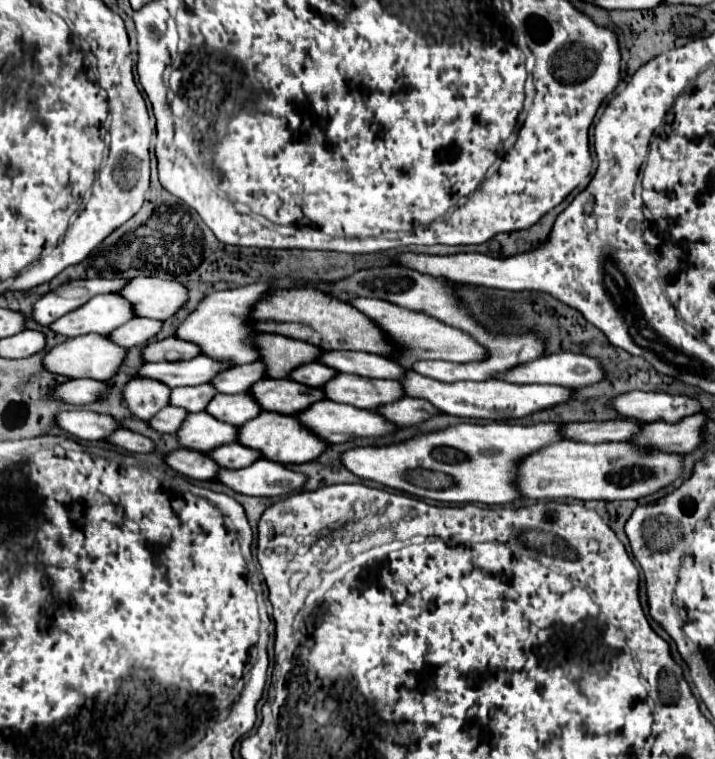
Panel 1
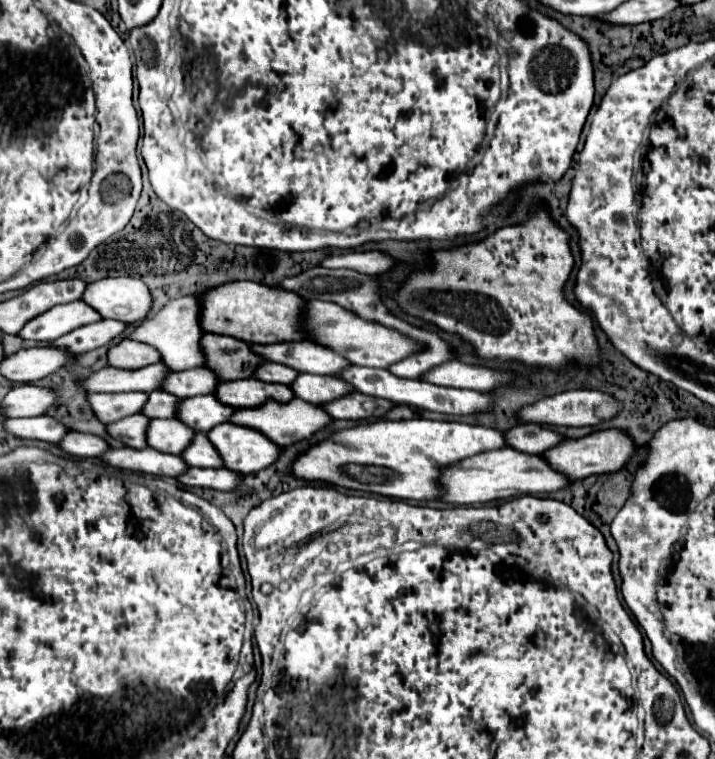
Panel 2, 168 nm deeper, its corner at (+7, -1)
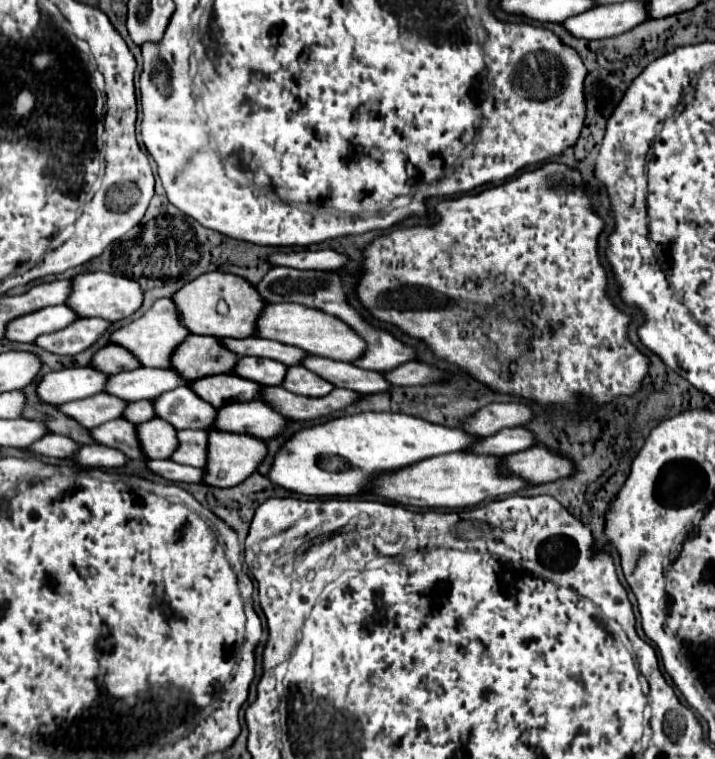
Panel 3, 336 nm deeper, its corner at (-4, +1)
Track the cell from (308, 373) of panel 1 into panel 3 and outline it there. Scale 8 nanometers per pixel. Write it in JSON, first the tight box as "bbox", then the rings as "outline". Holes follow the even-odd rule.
{"bbox":[234,357,286,385],"outline":[[[242,357],[234,369],[236,375],[256,381],[260,385],[282,385],[286,377],[286,365],[278,361],[258,359],[258,357]]]}

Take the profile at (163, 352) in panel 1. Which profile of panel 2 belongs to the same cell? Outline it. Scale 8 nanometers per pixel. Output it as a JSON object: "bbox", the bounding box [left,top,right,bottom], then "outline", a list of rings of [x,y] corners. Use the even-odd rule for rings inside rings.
{"bbox":[107,339,159,369],"outline":[[[123,339],[107,351],[107,365],[117,369],[141,369],[151,363],[159,363],[153,347],[143,347],[141,343]]]}

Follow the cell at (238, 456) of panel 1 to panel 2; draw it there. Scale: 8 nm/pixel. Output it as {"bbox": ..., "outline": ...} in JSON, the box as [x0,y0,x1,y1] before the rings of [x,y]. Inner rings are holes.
{"bbox":[179,433,221,467],"outline":[[[197,433],[193,437],[193,441],[189,443],[189,447],[179,455],[189,467],[221,467],[221,459],[219,453],[215,451],[215,447],[211,447],[211,441],[207,439],[205,433]]]}

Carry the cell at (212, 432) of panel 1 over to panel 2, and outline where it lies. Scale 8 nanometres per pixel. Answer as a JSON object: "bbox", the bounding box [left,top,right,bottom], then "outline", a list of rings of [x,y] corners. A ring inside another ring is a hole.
{"bbox":[147,419,195,455],"outline":[[[151,419],[147,425],[147,445],[161,453],[179,455],[191,443],[195,431],[173,419]]]}

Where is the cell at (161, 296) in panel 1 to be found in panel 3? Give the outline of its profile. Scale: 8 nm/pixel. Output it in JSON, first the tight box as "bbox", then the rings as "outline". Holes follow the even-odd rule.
{"bbox":[66,273,144,321],"outline":[[[84,273],[72,279],[74,291],[68,297],[66,305],[72,307],[80,317],[102,317],[108,321],[120,321],[126,319],[130,315],[116,315],[116,313],[136,313],[142,303],[144,303],[144,291],[136,281],[130,281],[126,277],[120,275],[112,275],[112,273]]]}

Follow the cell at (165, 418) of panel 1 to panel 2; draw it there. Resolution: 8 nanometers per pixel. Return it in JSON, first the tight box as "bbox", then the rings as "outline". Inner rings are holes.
{"bbox":[107,413,149,449],"outline":[[[141,413],[129,415],[125,419],[109,423],[107,433],[131,449],[145,449],[147,447],[147,441],[145,441],[147,423],[149,423],[149,419]]]}

